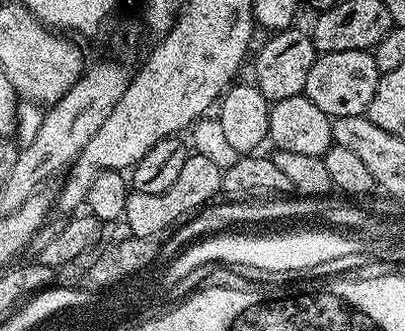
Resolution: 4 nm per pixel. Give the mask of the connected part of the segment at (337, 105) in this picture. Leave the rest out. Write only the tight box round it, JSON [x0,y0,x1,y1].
[303,50,381,119]

